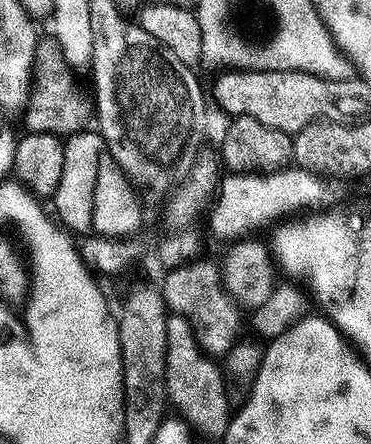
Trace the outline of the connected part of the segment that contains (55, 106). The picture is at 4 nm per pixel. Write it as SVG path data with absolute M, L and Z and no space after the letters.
M51 34L41 35L36 42L32 63L32 92L22 119L28 132L45 132L66 138L81 131L92 116L92 100L80 90L74 90L62 46Z

